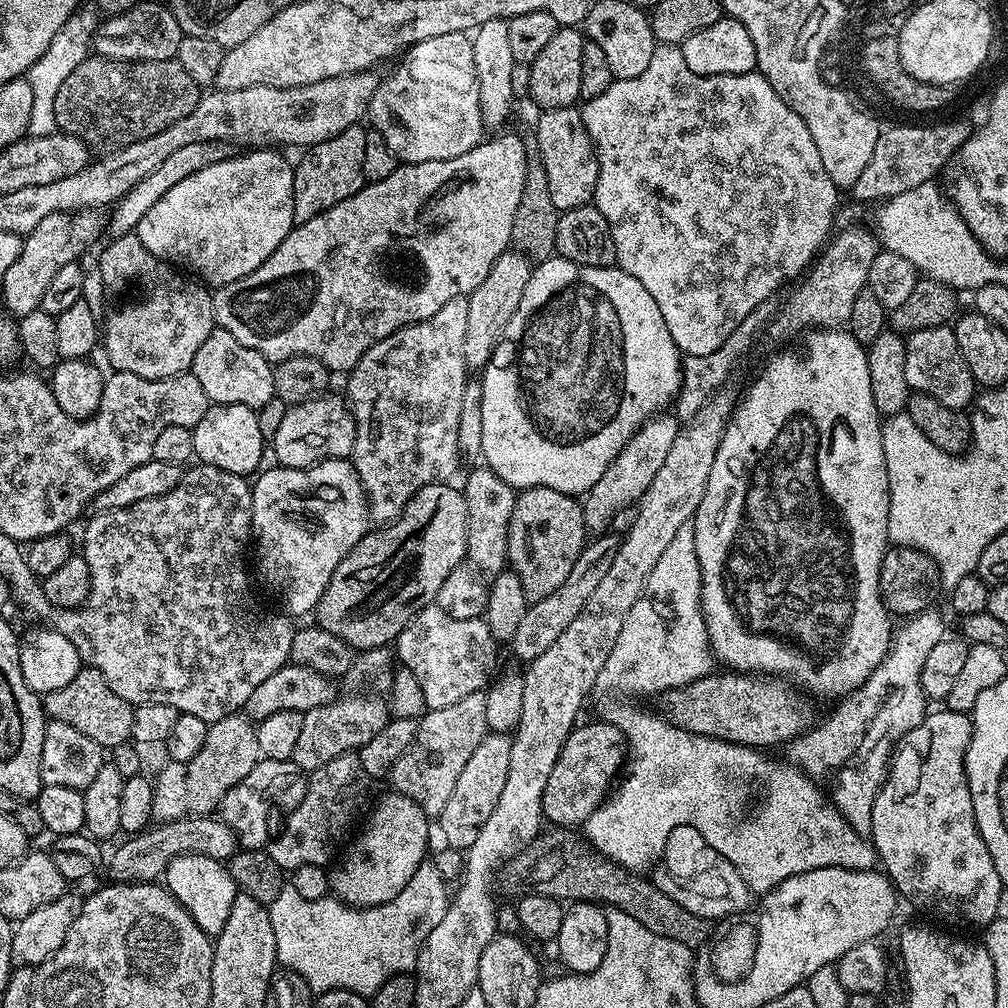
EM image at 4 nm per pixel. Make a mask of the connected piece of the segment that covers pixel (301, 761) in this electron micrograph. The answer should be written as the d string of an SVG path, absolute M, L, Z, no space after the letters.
M387 647L369 648L353 659L339 681L338 695L304 713L302 731L291 758L301 772L311 774L334 758L355 753L388 724L393 677L394 656Z

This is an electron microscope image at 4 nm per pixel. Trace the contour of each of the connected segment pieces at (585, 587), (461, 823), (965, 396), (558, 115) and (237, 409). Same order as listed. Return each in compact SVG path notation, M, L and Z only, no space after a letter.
M601 533L593 539L594 542L589 541L575 560L574 567L570 570L570 575L565 582L562 582L562 585L546 598L535 600L529 605L526 614L522 616L516 635L510 642L510 649L512 648L513 652L524 660L523 662L531 662L538 655L544 654L558 640L562 631L566 630L581 612L587 599L594 594L595 587L606 578L611 563L617 557L617 550L620 549L622 539L619 533L617 535L610 533Z
M489 734L482 738L482 742L478 742L478 750L470 754L454 790L450 790L450 798L446 798L446 806L442 806L438 817L440 832L444 835L443 843L447 847L468 849L474 838L478 838L478 830L482 830L483 824L490 819L498 797L502 795L506 773L510 771L511 745L512 741L507 735Z
M951 327L931 328L911 333L906 340L904 369L906 382L912 392L938 398L942 406L964 410L973 403L977 395L977 382L970 374L970 366L966 366L966 358L962 358L962 350L958 350L958 338Z
M545 108L539 113L536 120L536 140L534 147L540 152L542 166L546 166L546 179L550 181L550 198L559 212L574 210L583 204L593 203L598 182L598 162L596 151L592 148L592 140L586 134L586 128L580 117L581 109L571 108Z
M212 404L206 414L202 414L202 422L192 427L195 459L200 464L209 464L230 474L251 477L265 463L264 452L266 456L266 441L262 438L256 414L257 409L246 406Z

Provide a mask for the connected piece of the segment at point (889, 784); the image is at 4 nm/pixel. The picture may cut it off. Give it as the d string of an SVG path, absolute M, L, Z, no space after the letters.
M941 710L929 711L921 724L901 738L895 745L878 798L874 798L870 843L879 863L884 863L883 871L892 881L893 888L918 911L925 912L929 921L940 926L953 924L956 928L984 930L997 919L1002 889L998 870L994 870L994 858L990 858L990 850L976 825L974 802L970 798L964 769L971 737L972 718L969 713Z

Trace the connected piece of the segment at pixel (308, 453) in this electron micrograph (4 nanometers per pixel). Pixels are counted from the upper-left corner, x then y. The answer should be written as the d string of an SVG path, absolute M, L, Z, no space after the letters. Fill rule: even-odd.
M321 394L300 404L291 405L278 426L278 434L270 441L270 452L276 455L275 463L281 468L309 468L322 460L348 458L352 455L356 437L356 421L349 405L333 394Z

